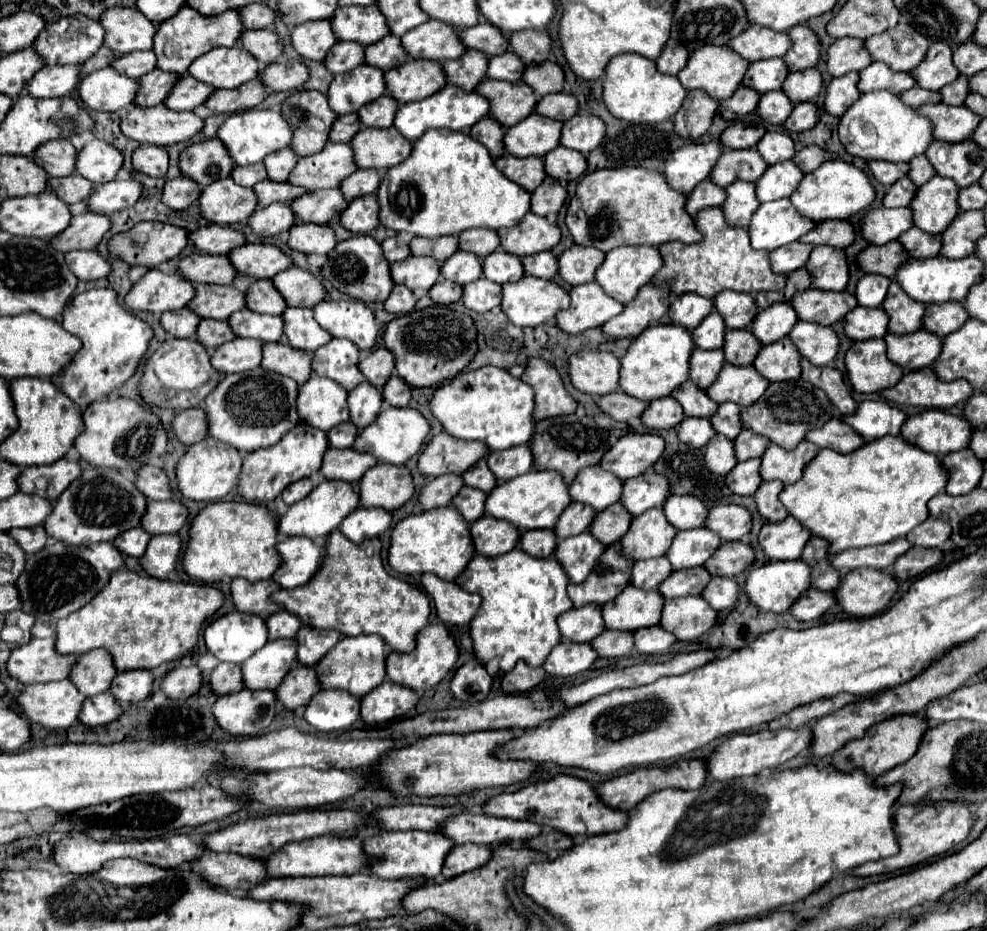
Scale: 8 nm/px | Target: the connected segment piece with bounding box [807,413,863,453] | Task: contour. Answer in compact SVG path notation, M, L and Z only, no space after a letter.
M841 413L833 417L829 423L825 423L823 427L809 431L807 441L815 443L817 447L829 447L839 453L851 453L863 445L863 439L859 439L859 435L855 435L855 431L851 431L843 423Z

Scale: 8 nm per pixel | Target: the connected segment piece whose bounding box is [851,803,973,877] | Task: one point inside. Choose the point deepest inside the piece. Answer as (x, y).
(922, 830)

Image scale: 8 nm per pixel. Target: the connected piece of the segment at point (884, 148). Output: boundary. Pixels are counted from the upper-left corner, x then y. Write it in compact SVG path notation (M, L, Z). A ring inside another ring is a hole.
M887 89L863 93L861 99L847 109L847 113L839 121L839 139L845 145L845 149L855 157L891 163L911 161L915 155L923 155L931 145L931 141L935 141L933 123L925 115L919 115L917 109L907 107L899 99L899 95ZM855 121L859 121L859 137L857 133L851 131L851 125Z

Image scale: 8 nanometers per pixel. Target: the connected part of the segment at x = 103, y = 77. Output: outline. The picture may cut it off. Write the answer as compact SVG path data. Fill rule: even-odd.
M113 67L93 71L83 77L79 95L95 111L121 111L133 105L139 93L139 81L119 75Z

